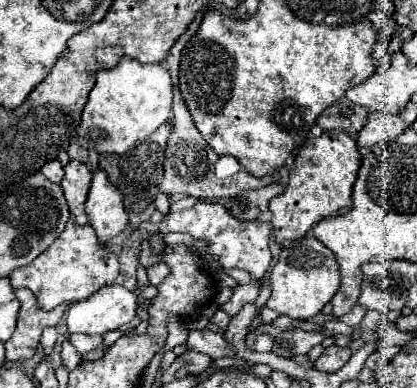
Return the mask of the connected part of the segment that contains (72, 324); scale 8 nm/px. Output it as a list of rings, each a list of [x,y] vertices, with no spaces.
[[[110,284],[90,298],[74,302],[66,314],[68,332],[104,334],[136,316],[136,296],[124,286]]]

